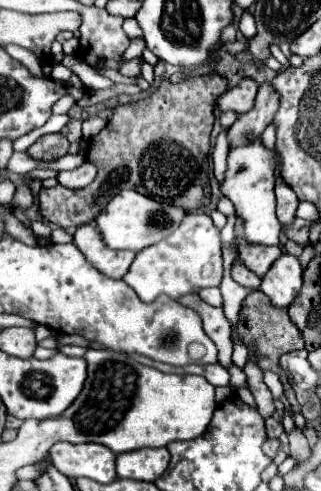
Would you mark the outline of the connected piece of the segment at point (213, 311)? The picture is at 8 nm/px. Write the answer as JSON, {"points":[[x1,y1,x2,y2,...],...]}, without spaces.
{"points":[[196,293,184,295,178,301,182,305,186,305,186,307,194,309,200,315,206,335,218,347,218,361,220,361,220,365,228,369,232,365,232,359,230,359,232,357,232,341,230,341,230,321,224,317,222,309,204,303]]}

